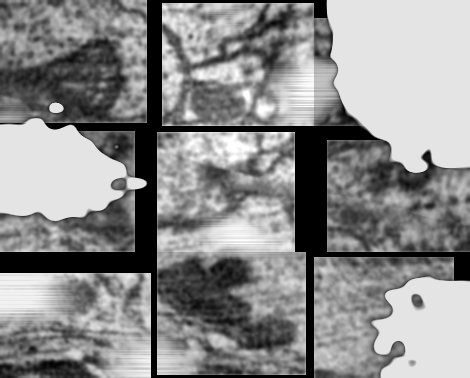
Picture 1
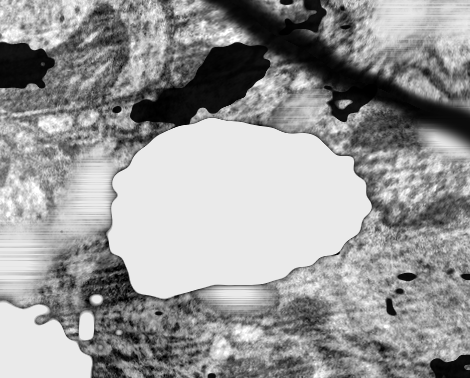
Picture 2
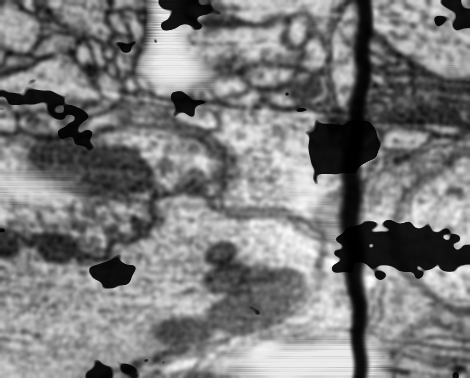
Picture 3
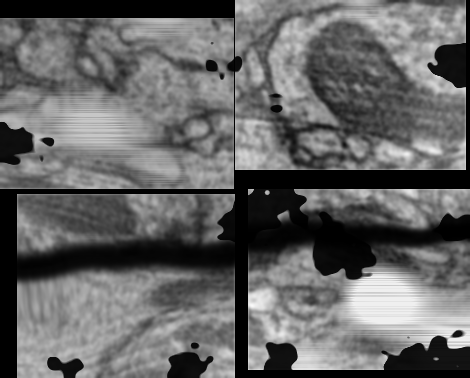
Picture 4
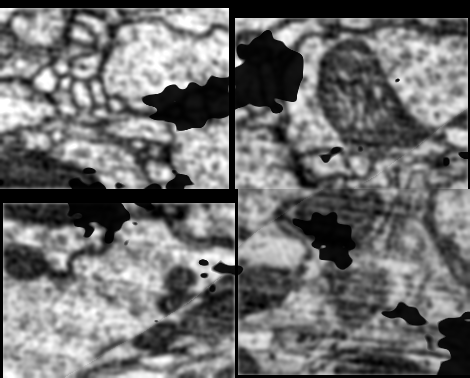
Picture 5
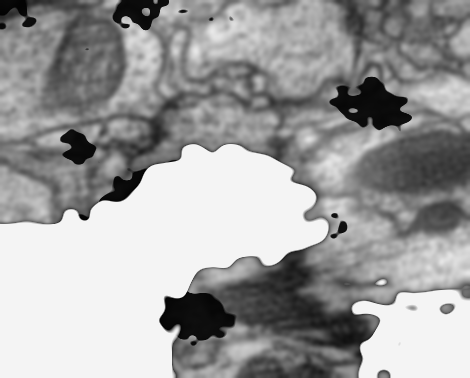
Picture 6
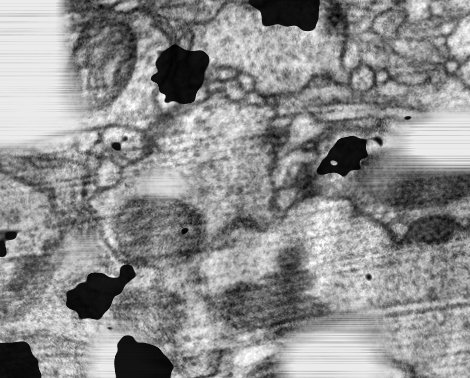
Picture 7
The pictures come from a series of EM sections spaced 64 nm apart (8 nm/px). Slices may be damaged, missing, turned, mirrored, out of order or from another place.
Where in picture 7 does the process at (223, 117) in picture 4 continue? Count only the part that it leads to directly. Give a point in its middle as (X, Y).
(232, 88)

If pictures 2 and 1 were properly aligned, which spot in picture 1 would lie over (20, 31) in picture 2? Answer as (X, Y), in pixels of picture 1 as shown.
(22, 38)

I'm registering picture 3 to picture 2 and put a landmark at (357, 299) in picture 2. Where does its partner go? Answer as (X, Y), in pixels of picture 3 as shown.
(141, 324)

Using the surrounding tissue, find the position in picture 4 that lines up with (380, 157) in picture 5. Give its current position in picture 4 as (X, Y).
(377, 138)

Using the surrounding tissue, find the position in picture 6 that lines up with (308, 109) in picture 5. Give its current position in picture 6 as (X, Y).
(137, 77)

